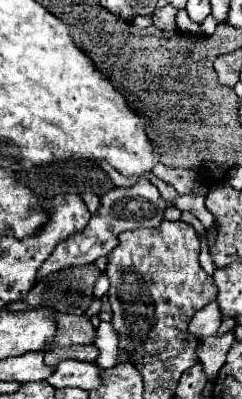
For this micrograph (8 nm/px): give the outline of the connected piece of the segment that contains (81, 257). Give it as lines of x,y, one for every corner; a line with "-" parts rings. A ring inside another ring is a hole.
139,179
133,187
115,187
115,189
111,189
109,193
105,193
101,197
99,209
97,209
97,213
93,213
87,227
83,231
75,233
75,237
69,237
67,241
63,241
61,245
55,247
51,257
39,269
37,279
45,277
53,271
59,271
63,267
93,263
97,257
107,255
119,243
117,241
119,233
129,231
129,229
139,229
139,227
157,227
163,221
165,207
169,207
169,205
171,203
161,199
157,187
147,179

